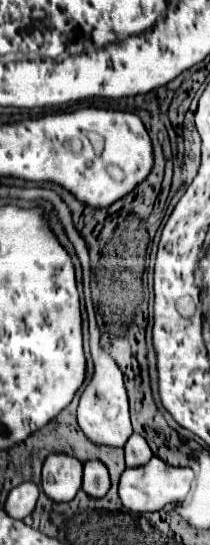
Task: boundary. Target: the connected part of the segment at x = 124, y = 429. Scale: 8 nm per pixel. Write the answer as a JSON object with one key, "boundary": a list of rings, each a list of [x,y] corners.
{"boundary":[[[90,304],[88,310],[90,318],[90,352],[94,358],[94,378],[88,382],[88,386],[82,392],[80,406],[78,406],[78,424],[82,432],[96,444],[108,444],[108,446],[124,446],[128,436],[132,434],[130,424],[130,404],[128,404],[128,392],[124,386],[124,374],[114,362],[114,358],[102,348],[100,344],[100,326],[96,322],[96,310],[94,304]]]}

